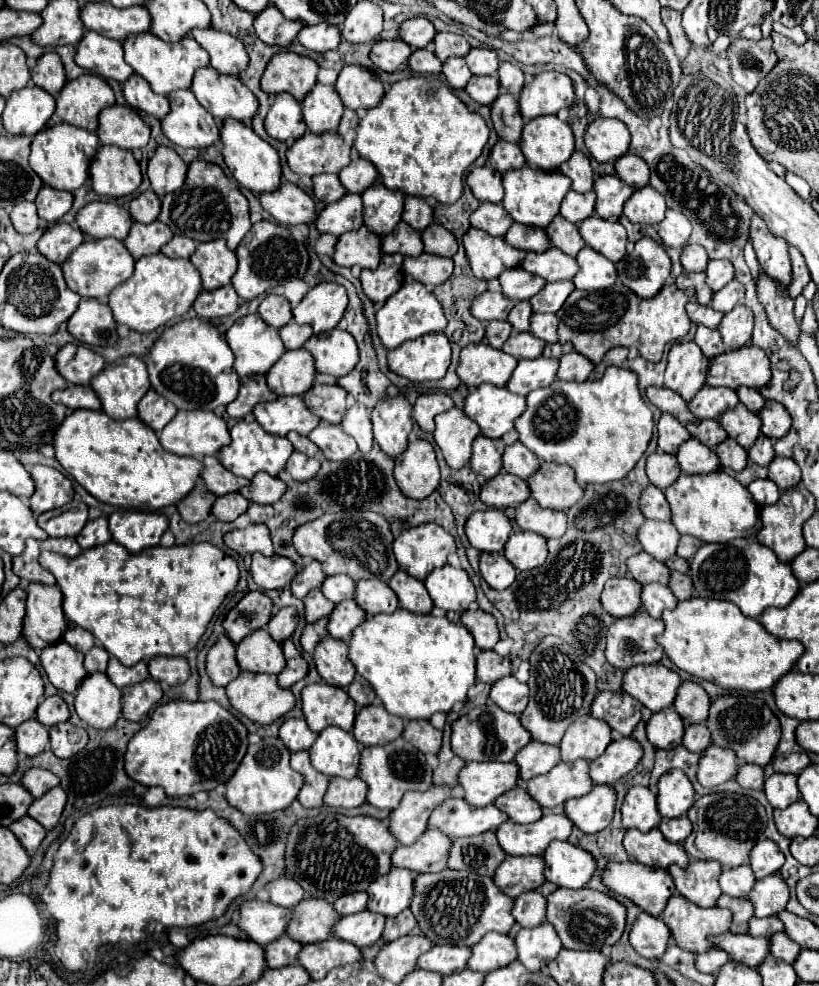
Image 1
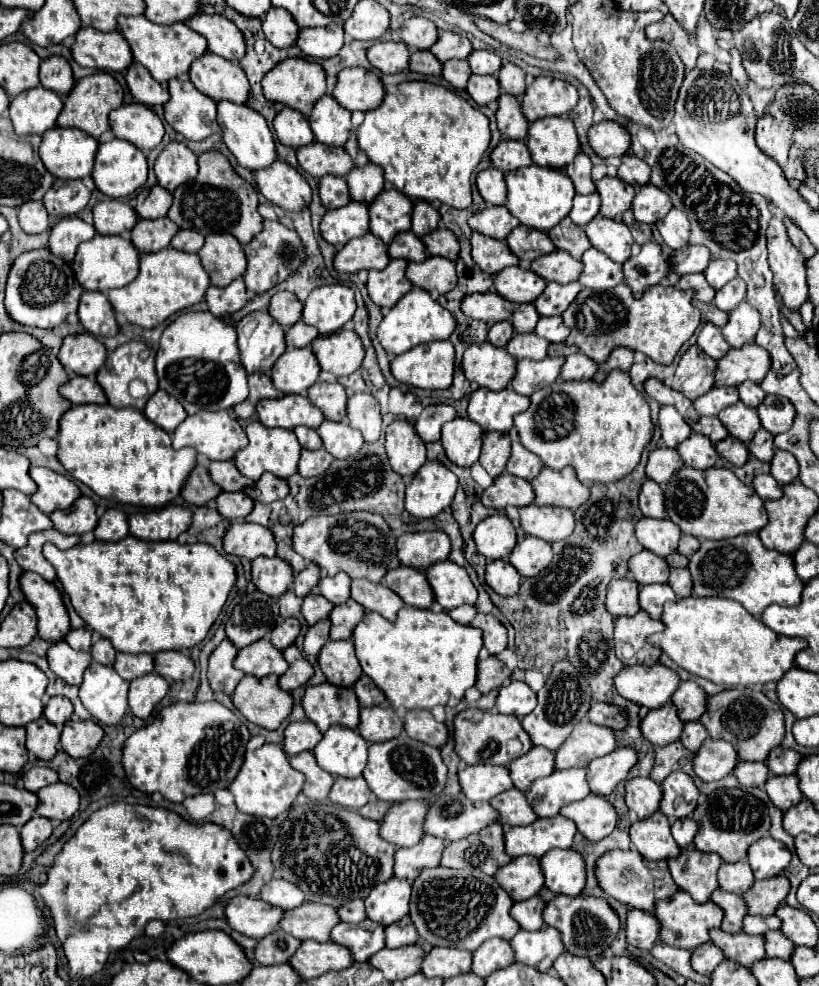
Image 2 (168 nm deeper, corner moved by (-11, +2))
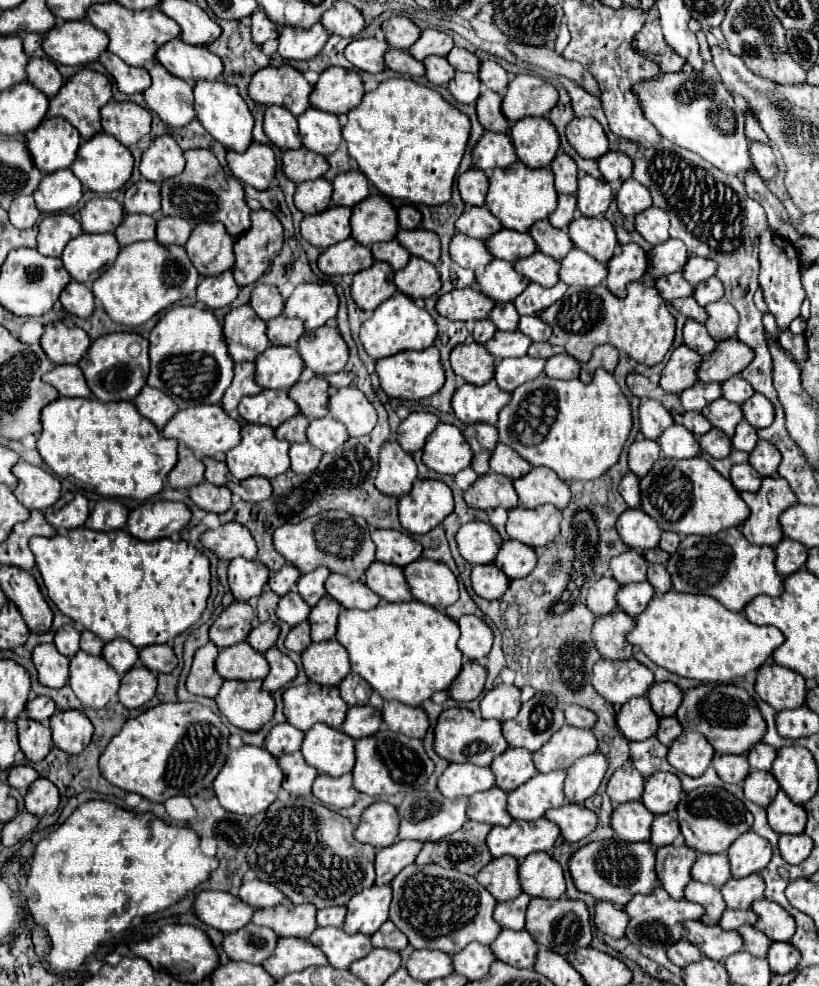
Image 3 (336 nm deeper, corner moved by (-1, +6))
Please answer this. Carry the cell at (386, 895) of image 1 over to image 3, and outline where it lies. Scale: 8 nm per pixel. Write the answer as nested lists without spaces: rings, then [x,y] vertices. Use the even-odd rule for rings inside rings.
[[[374,884],[370,888],[354,894],[348,902],[344,930],[350,934],[362,932],[362,934],[372,936],[388,920],[390,900],[392,900],[390,884],[386,884],[386,886]]]

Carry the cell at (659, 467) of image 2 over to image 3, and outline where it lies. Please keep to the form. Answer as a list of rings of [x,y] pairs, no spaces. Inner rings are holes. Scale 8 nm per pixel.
[[[654,440],[634,442],[628,450],[628,466],[638,478],[646,476],[650,472],[650,466],[654,466],[658,458],[660,458],[660,450],[658,450],[658,442]]]

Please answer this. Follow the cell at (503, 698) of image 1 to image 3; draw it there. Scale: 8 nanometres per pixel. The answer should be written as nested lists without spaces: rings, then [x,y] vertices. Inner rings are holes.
[[[498,684],[486,692],[480,700],[482,718],[496,718],[500,722],[510,720],[520,710],[520,688],[514,684]]]

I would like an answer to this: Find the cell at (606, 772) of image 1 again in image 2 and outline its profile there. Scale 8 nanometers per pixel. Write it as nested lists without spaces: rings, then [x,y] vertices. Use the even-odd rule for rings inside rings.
[[[616,748],[608,756],[596,758],[588,764],[588,784],[592,794],[608,796],[620,780],[626,780],[630,768],[636,764],[636,752],[628,748]]]

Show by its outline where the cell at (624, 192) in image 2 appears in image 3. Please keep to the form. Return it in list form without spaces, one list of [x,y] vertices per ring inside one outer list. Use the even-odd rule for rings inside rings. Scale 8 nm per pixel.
[[[584,176],[578,182],[578,208],[584,216],[602,218],[614,196],[616,194],[606,180]]]

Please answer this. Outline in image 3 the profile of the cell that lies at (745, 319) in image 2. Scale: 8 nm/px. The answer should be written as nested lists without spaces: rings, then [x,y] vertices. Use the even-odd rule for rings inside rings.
[[[724,298],[718,302],[712,302],[710,306],[706,306],[710,318],[706,322],[706,328],[710,332],[710,336],[716,342],[722,342],[726,338],[734,338],[736,330],[738,330],[738,312],[734,310],[734,306],[730,306],[730,302],[726,302]]]

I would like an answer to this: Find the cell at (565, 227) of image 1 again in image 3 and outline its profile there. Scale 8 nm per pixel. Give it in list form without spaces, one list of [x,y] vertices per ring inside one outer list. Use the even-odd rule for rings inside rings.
[[[540,220],[530,228],[530,236],[534,238],[540,252],[550,254],[556,260],[562,260],[568,250],[574,248],[566,230],[558,230],[550,226],[550,220]]]

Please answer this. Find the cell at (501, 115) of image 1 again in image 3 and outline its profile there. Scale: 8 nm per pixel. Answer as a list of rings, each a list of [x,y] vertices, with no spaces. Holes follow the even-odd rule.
[[[482,88],[482,94],[480,94],[478,102],[476,102],[476,112],[478,112],[480,124],[486,130],[508,132],[510,122],[502,114],[502,96],[500,94],[494,94],[492,90]]]

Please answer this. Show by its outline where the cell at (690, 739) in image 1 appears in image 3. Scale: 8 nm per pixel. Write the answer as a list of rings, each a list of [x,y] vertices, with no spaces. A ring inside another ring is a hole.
[[[660,718],[660,728],[658,728],[658,740],[670,746],[678,736],[682,734],[682,726],[678,726],[676,718]]]

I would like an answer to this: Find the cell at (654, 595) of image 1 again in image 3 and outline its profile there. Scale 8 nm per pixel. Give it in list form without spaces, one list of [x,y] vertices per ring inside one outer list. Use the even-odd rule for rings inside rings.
[[[648,582],[626,584],[618,590],[618,606],[630,616],[638,616],[642,610],[646,610],[652,596],[654,588]]]

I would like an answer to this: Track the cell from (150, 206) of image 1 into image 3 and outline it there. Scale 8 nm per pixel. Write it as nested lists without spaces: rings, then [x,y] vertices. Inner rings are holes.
[[[150,180],[132,184],[124,194],[126,214],[156,214],[160,210],[160,188]]]

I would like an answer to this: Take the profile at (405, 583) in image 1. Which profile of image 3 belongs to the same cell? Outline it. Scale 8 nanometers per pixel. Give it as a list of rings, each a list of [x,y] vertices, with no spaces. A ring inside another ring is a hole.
[[[374,562],[364,574],[364,582],[386,602],[412,600],[410,588],[406,586],[406,576],[402,574],[400,566]]]

